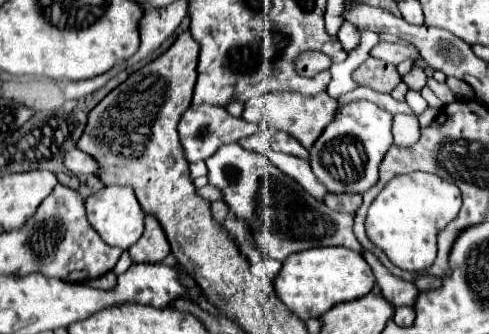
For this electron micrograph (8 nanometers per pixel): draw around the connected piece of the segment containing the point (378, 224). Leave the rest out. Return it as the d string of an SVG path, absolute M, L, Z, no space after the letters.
M424 171L398 175L370 205L366 217L366 235L376 247L380 247L380 233L390 233L392 229L444 229L456 219L460 203L460 189L456 189L452 181L444 181L442 177Z

